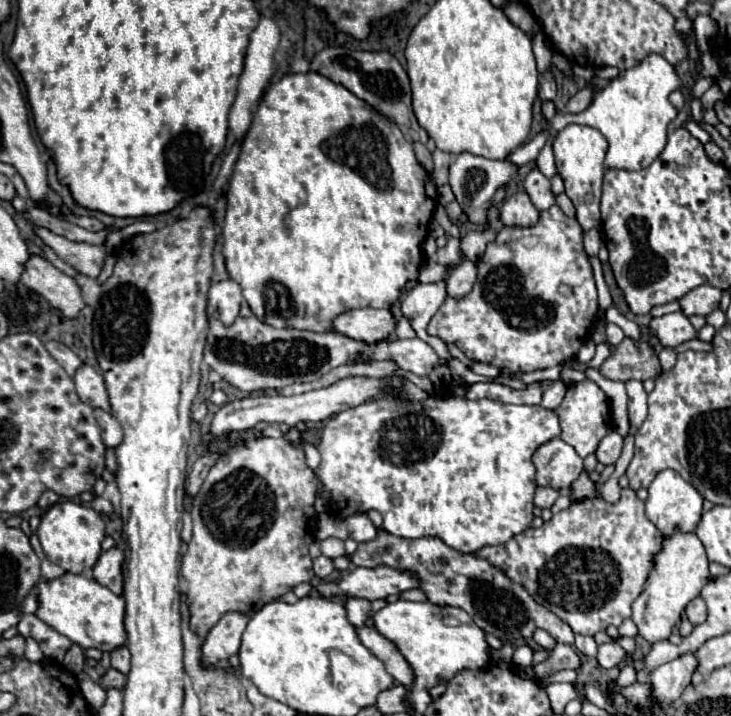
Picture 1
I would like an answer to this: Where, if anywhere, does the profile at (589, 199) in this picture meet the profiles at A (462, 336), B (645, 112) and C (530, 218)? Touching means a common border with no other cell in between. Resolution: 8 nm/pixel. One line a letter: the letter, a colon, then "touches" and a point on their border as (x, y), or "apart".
A: touches (579, 225)
B: touches (592, 127)
C: apart

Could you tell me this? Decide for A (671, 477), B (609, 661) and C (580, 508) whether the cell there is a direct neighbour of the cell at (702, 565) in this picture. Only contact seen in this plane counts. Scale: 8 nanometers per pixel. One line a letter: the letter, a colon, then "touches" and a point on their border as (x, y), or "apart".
A: touches (681, 530)
B: apart
C: touches (646, 578)

